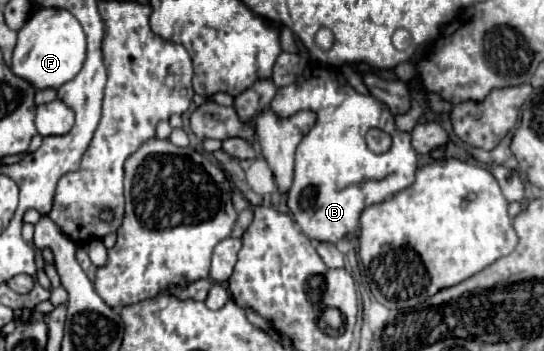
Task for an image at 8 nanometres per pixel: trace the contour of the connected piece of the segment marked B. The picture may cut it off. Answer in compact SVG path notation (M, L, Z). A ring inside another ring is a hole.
M319 70L315 76L301 76L297 82L277 90L270 109L281 118L299 110L313 110L317 114L315 126L297 146L295 176L287 192L291 216L309 240L337 244L359 226L359 214L367 206L383 202L411 186L417 170L411 136L397 132L393 114L377 98L359 94L341 74ZM371 128L379 128L391 136L393 144L387 152L375 154L367 148L365 134Z

